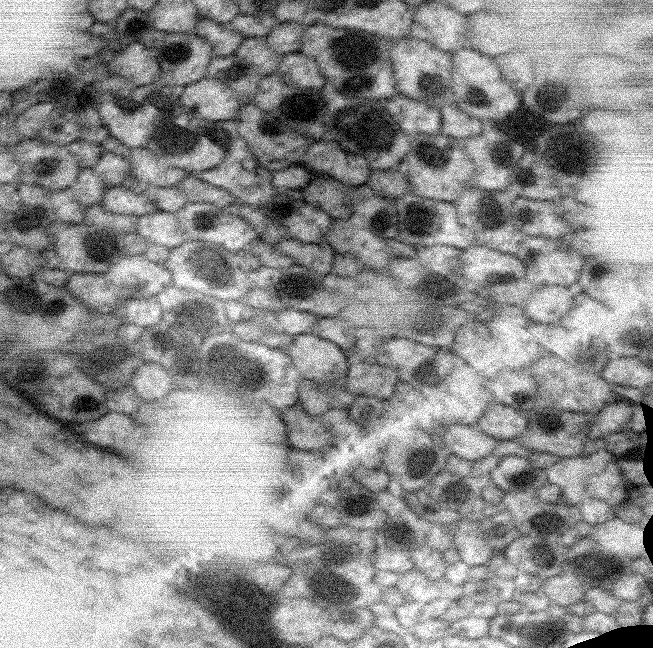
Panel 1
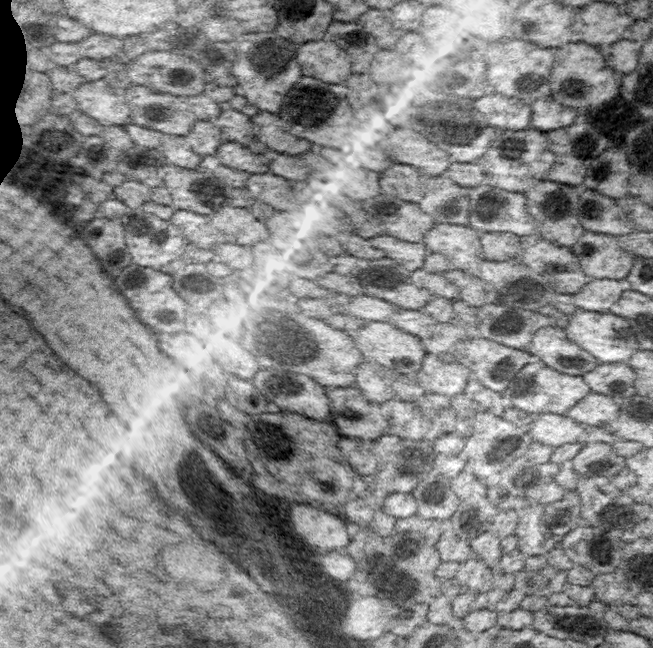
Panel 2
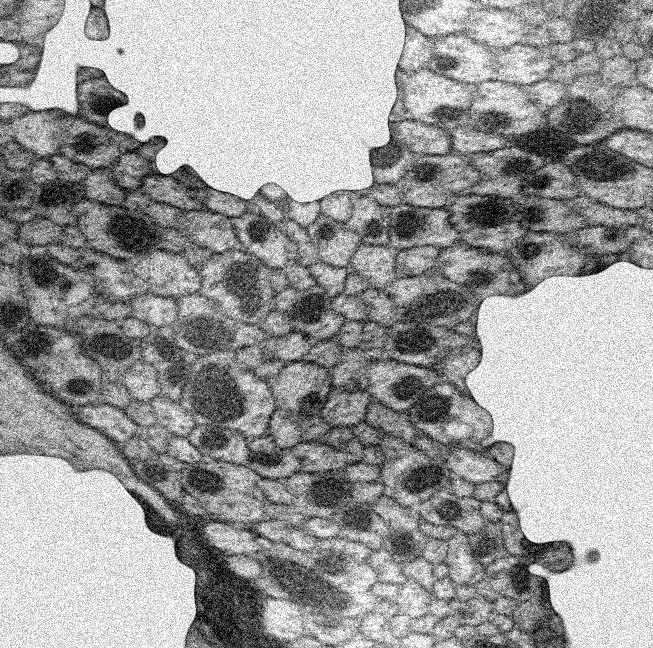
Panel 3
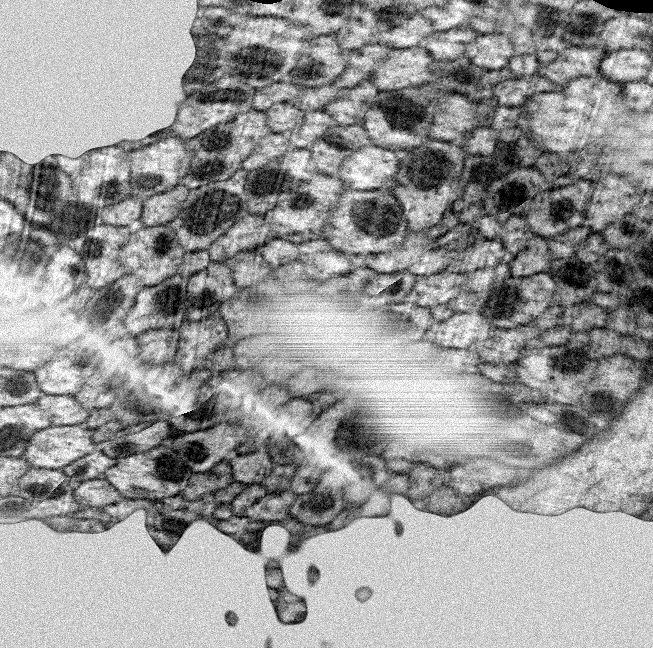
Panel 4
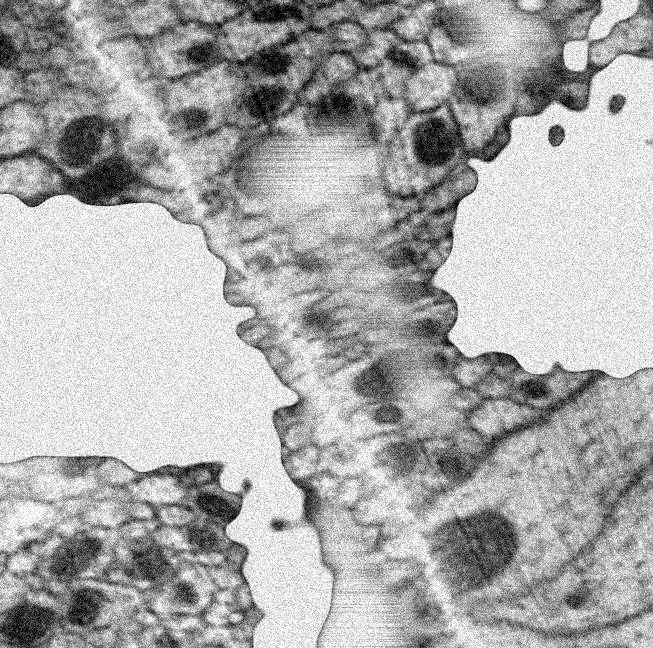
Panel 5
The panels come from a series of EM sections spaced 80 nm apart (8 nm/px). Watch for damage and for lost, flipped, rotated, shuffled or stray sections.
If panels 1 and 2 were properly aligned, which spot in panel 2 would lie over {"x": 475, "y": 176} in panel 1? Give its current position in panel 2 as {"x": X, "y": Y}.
{"x": 551, "y": 168}

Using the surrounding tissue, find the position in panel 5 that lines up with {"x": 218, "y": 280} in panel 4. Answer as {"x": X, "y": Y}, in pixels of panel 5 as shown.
{"x": 276, "y": 246}

